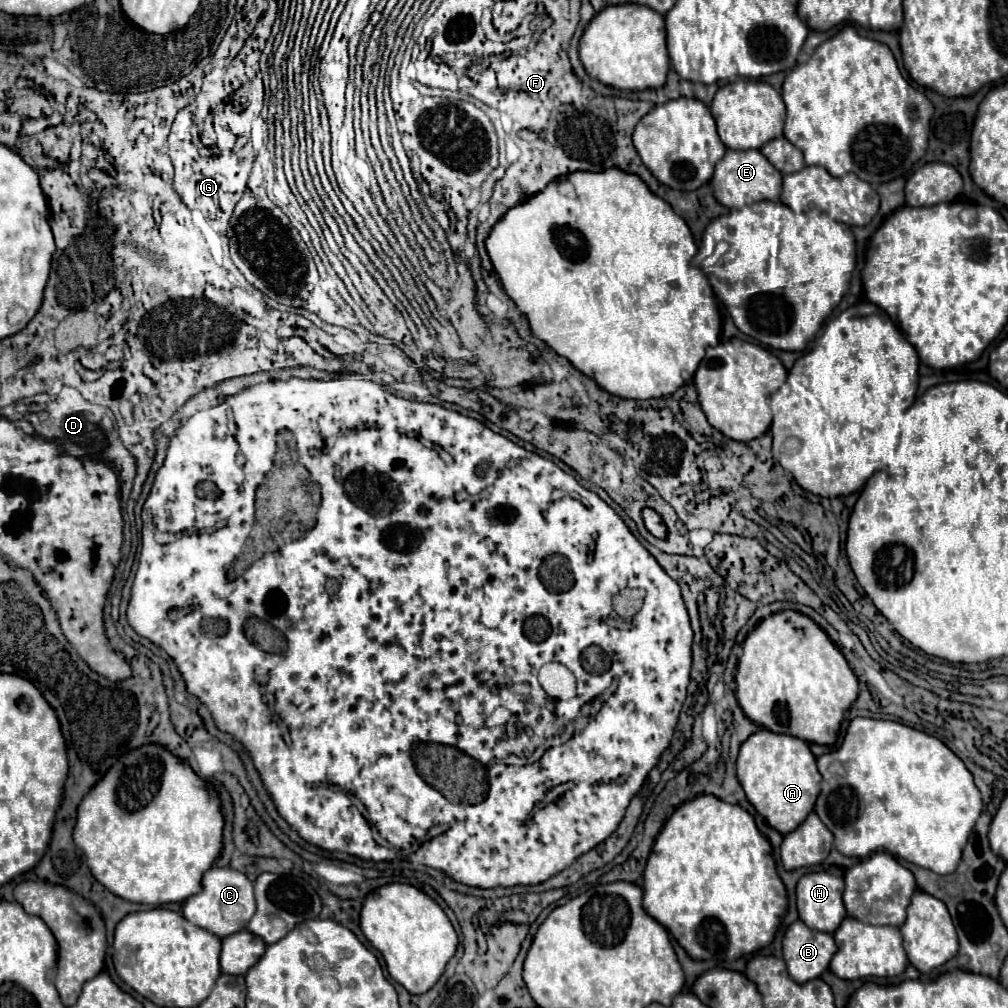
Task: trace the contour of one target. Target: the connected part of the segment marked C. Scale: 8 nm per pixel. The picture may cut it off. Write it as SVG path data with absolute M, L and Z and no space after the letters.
M213 867L203 877L203 891L197 895L191 895L183 903L183 915L185 919L193 921L197 927L209 929L217 937L227 937L231 933L237 933L247 927L249 919L255 913L255 899L253 899L253 883L247 879L247 875L231 869L231 867Z

